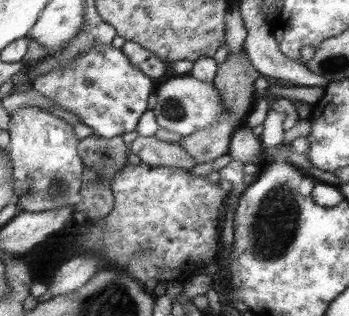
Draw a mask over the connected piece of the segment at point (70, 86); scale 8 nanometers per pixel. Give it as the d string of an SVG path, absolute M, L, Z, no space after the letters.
M109 44L95 45L66 66L36 78L32 88L54 105L79 117L82 125L94 131L94 136L112 139L136 131L146 112L148 97L157 90L154 82L130 62L121 48L112 48Z

